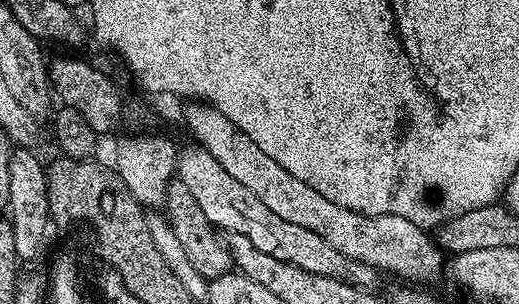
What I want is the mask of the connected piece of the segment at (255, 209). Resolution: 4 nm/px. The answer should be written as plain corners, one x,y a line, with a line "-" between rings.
200,146
180,149
177,158
176,179
191,190
195,202
203,209
203,214
213,223
213,227
224,230
227,234
243,234
263,254
271,254
271,258
279,258
279,262
287,262
291,266
299,266
299,270
330,276
354,286
369,286
375,276
374,269
358,261
349,260
338,250
332,249
318,235
311,233
306,227
295,226
285,222
278,215
271,213
259,202
255,194
240,182
235,182
222,166

